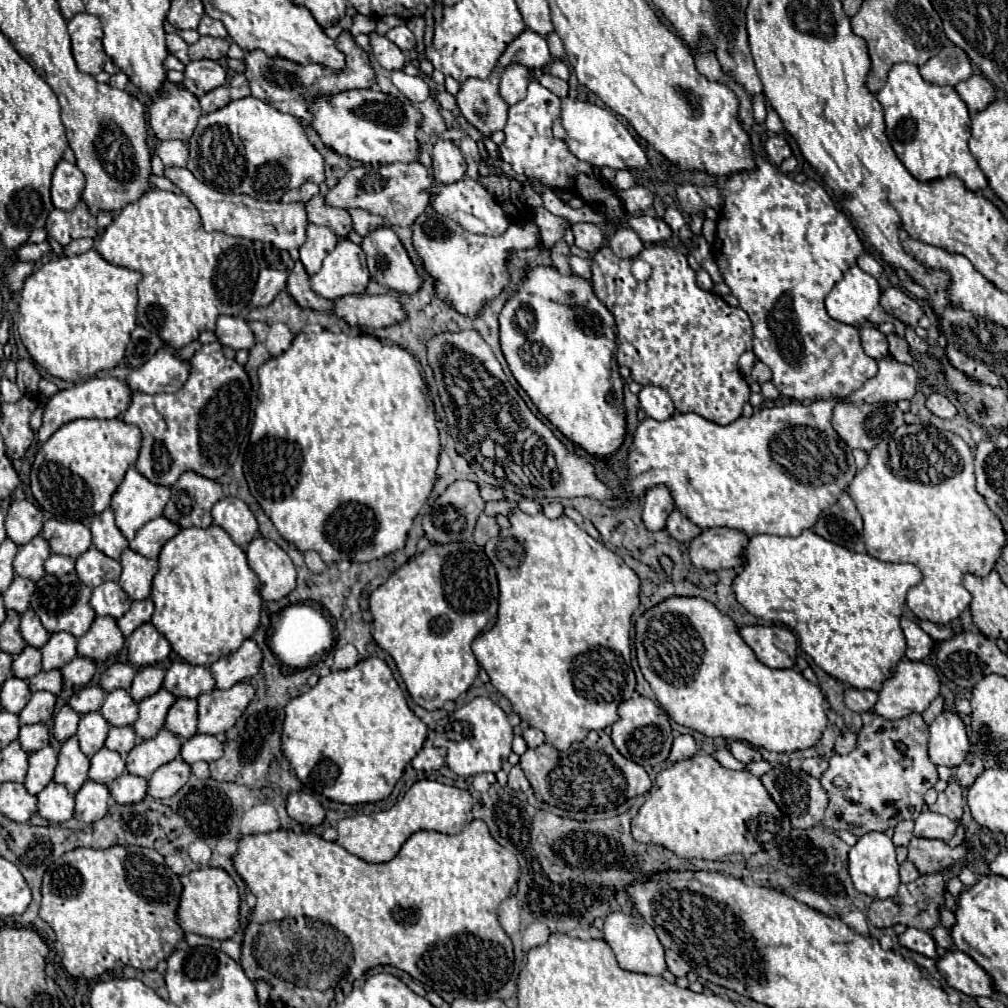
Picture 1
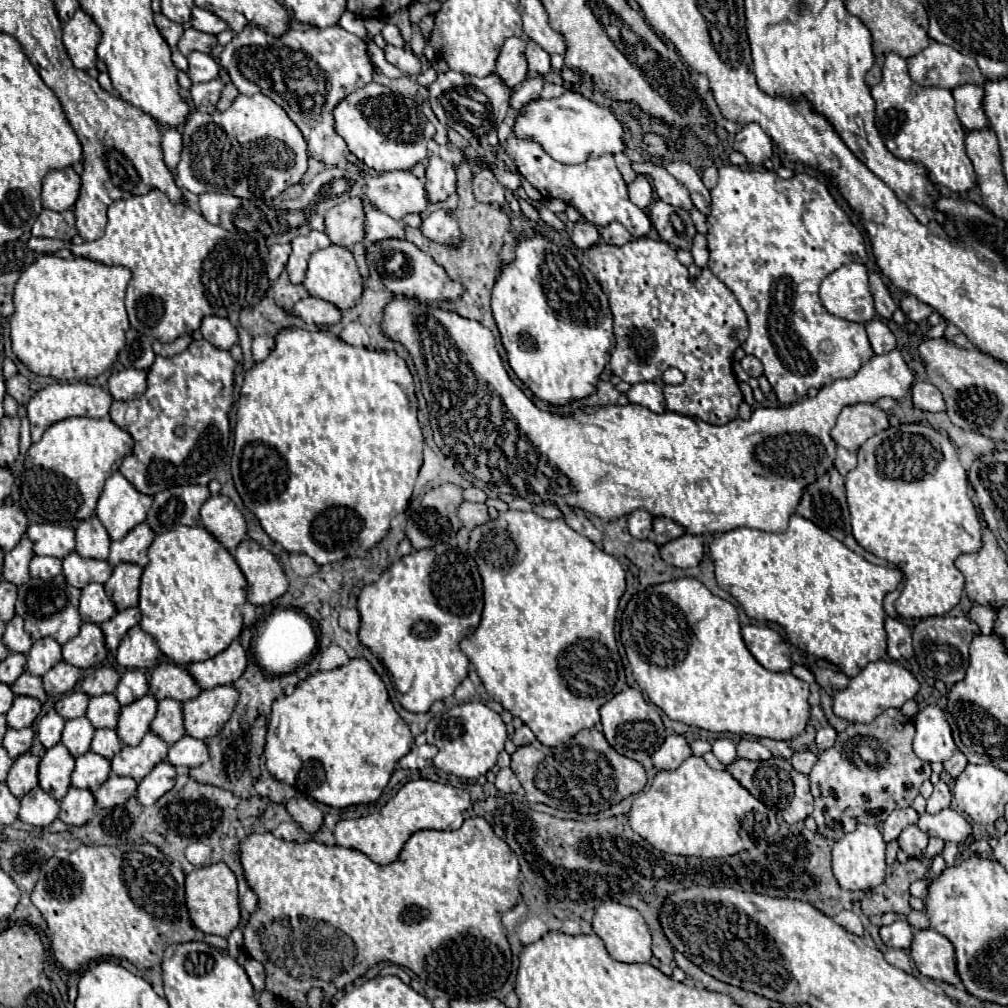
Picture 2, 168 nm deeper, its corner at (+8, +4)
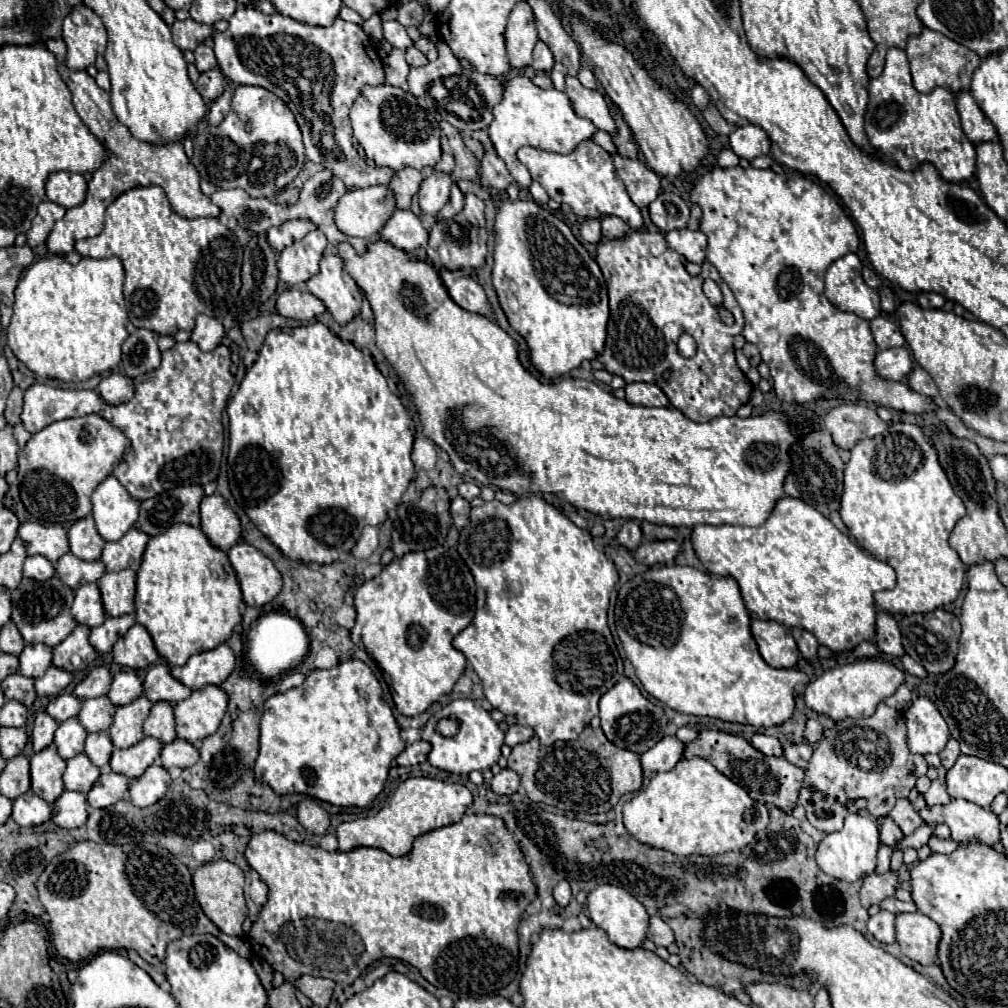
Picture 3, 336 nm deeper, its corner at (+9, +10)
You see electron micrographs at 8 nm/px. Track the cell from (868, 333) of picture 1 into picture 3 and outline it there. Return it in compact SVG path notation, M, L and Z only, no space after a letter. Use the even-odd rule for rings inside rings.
M884 317L872 319L870 321L870 329L872 329L872 335L876 339L878 349L890 349L890 347L904 345L904 337L902 337L898 325L888 321L888 319L884 319Z

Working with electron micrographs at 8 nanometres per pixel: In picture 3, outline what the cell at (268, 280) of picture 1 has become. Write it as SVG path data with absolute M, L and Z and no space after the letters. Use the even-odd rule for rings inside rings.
M308 219L284 221L280 227L272 227L268 231L268 241L276 251L282 251L284 247L292 245L294 239L302 239L306 233L310 233L314 229L318 229L318 225L308 221Z

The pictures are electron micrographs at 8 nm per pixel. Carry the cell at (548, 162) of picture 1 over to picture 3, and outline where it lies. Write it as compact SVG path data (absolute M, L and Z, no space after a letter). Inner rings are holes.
M582 141L576 145L574 151L562 153L546 153L534 147L522 147L518 151L518 161L528 167L534 181L538 181L550 199L558 203L568 203L578 217L586 219L600 219L604 215L616 215L624 219L632 229L642 227L642 213L628 197L624 183L616 177L610 153L600 149L594 141Z

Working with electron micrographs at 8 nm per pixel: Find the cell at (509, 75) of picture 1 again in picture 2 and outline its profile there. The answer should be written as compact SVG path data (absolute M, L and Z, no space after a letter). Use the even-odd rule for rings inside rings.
M509 37L505 41L505 45L501 47L499 57L497 57L495 73L509 89L517 87L527 77L527 61L523 55L523 47L525 47L523 39Z

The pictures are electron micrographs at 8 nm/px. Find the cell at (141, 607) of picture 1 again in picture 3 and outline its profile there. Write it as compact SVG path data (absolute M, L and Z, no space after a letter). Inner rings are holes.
M124 615L124 617L108 617L100 627L94 627L90 631L90 645L98 653L108 653L112 651L112 645L136 623L134 615Z

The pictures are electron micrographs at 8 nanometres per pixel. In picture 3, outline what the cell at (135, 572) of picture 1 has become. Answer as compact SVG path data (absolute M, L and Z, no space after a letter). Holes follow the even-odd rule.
M132 569L102 575L98 587L102 593L106 617L120 617L120 615L134 613L136 573Z

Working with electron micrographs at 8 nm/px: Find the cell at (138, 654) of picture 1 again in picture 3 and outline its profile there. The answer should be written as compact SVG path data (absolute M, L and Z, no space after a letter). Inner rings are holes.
M134 623L124 637L120 637L112 649L114 663L128 669L144 669L158 661L158 651L154 649L148 631Z

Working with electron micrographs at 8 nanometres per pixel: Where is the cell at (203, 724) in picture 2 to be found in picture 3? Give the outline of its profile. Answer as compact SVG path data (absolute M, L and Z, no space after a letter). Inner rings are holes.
M216 685L192 691L188 699L176 703L174 707L178 737L188 743L196 743L212 735L226 713L226 705L228 695Z

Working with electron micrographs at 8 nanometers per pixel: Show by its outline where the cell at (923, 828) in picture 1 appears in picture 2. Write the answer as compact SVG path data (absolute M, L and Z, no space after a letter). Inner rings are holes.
M943 809L937 815L921 813L917 827L929 837L939 837L951 843L965 843L971 835L971 825L953 809Z

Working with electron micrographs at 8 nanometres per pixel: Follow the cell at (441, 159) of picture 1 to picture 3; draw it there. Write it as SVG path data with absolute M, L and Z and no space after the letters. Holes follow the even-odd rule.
M432 171L422 181L420 191L418 191L422 215L432 215L432 217L438 215L438 211L446 205L448 197L450 197L450 185L452 185L450 175L438 173L438 171Z

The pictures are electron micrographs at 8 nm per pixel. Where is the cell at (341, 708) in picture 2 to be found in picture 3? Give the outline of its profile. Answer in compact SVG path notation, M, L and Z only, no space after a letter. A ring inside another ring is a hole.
M346 659L332 669L314 669L300 687L294 687L286 693L276 693L266 701L264 715L262 715L262 721L260 721L260 753L258 753L258 759L256 759L254 773L256 773L258 779L262 779L262 783L270 785L276 795L302 793L302 795L308 795L308 797L314 797L314 799L320 799L320 801L326 801L326 803L332 803L332 805L338 805L338 807L368 807L378 797L378 793L384 789L390 763L396 755L400 755L404 751L404 747L406 745L400 739L400 729L396 725L392 709L382 699L382 687L380 687L378 679L370 671L370 667L366 663L362 663L360 659Z

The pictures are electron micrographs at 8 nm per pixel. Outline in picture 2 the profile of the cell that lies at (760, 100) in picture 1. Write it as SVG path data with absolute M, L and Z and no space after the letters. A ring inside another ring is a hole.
M747 123L735 135L733 147L743 153L751 165L761 165L773 155L773 141L757 123Z

